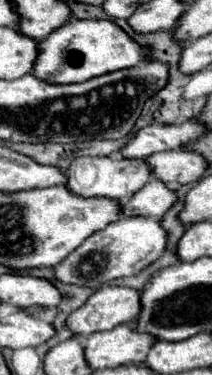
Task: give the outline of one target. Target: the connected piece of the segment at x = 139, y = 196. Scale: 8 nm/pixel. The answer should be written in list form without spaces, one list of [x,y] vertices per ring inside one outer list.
[[[150,177],[148,183],[136,191],[128,201],[120,205],[122,213],[128,217],[152,217],[160,219],[176,201],[176,193],[170,191],[162,181],[156,181],[156,177]]]

